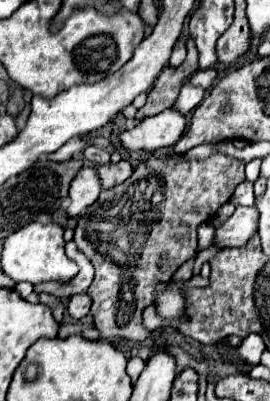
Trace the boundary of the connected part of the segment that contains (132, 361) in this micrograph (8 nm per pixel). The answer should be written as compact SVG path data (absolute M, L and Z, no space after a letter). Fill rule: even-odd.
M129 358L127 362L127 374L131 376L131 382L135 382L139 378L139 374L143 372L145 368L145 362L141 358Z

